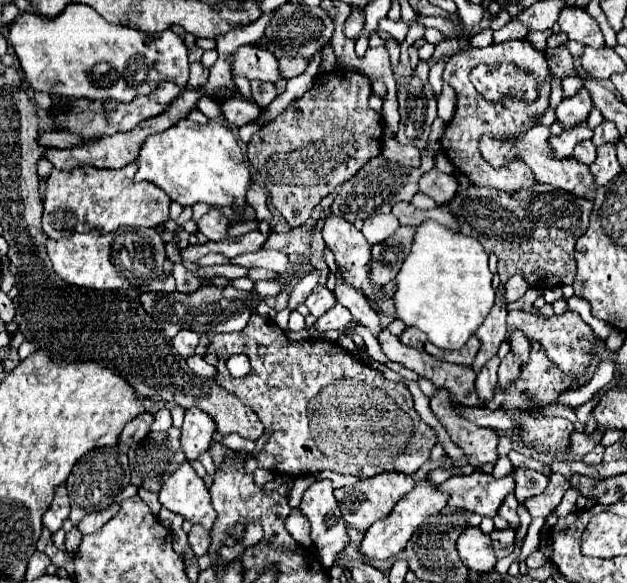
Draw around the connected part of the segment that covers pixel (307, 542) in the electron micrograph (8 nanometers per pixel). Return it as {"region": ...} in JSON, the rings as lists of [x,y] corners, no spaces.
{"region":[[[299,509],[291,511],[291,515],[287,515],[287,523],[285,523],[285,529],[289,531],[289,535],[305,545],[305,547],[311,547],[311,525],[307,525],[307,519],[303,517],[303,513]]]}

